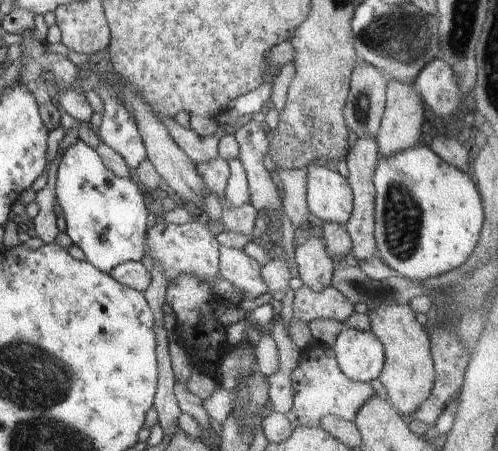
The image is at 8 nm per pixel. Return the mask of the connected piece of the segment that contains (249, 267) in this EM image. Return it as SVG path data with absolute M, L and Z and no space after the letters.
M219 245L219 276L242 290L246 300L254 300L265 291L259 273L261 267L244 250Z

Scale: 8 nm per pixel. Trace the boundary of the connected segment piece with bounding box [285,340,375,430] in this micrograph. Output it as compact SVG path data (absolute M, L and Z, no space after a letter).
M314 340L303 349L298 366L291 372L291 381L294 391L293 405L292 410L285 415L293 430L302 426L317 427L324 416L336 416L355 423L358 410L375 395L370 383L356 382L342 374L334 350Z

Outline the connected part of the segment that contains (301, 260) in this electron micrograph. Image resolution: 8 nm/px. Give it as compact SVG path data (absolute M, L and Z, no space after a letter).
M315 231L313 236L305 244L295 249L295 262L299 268L299 276L304 286L312 288L314 292L320 292L331 286L334 274L334 262L328 256L327 247L318 238L319 232Z

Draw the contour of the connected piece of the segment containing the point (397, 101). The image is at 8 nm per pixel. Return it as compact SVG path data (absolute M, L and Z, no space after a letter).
M390 78L386 88L386 110L382 115L381 126L376 134L376 144L379 158L386 158L404 150L410 150L418 145L424 122L424 104L414 85L404 84Z

